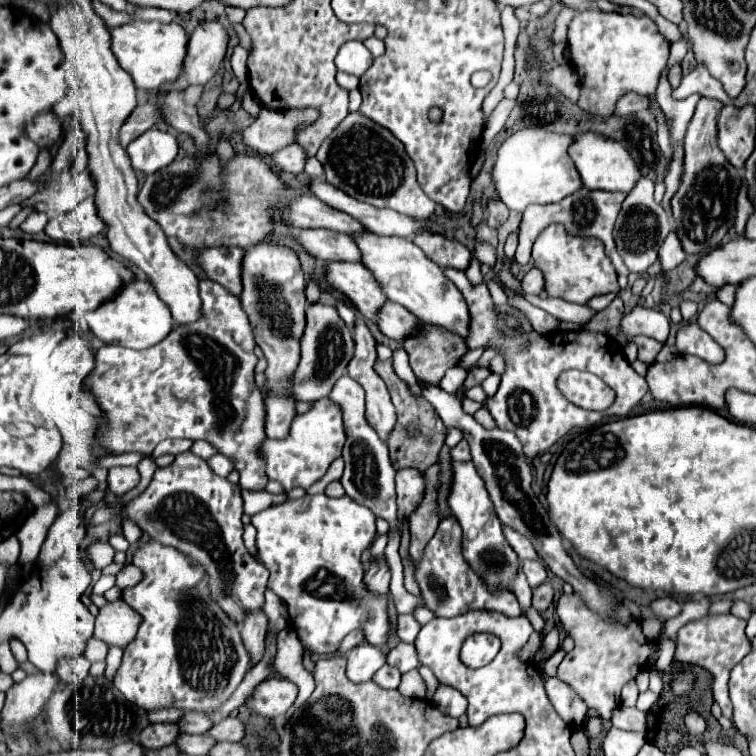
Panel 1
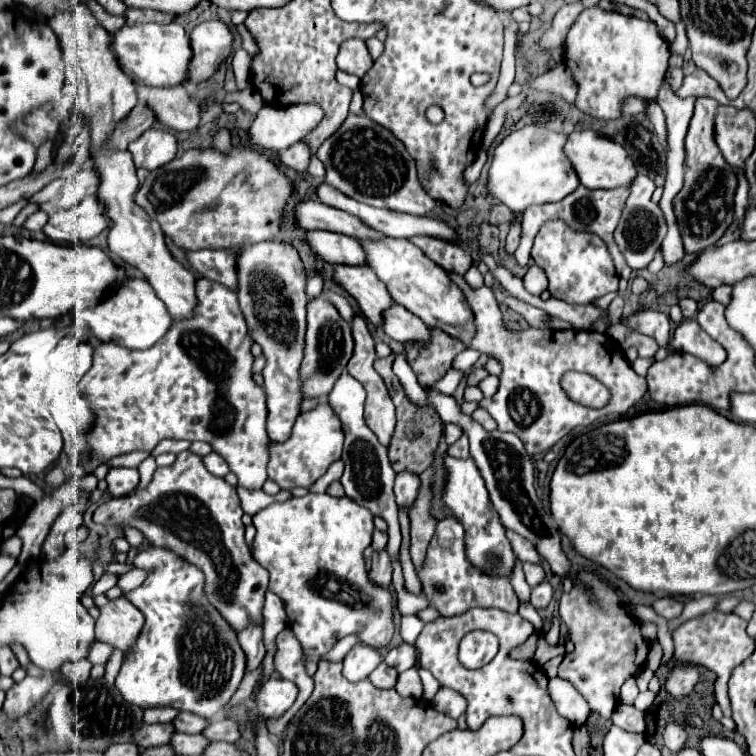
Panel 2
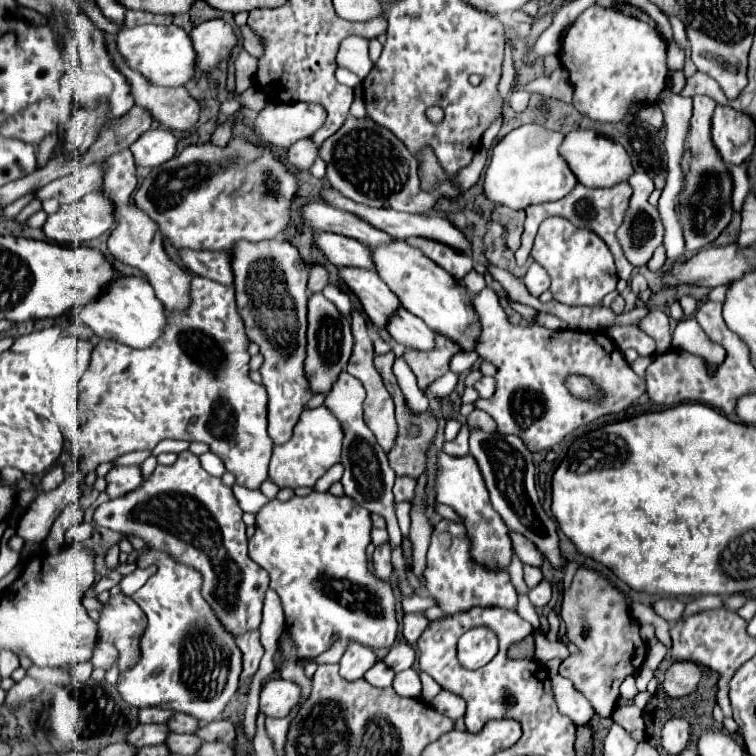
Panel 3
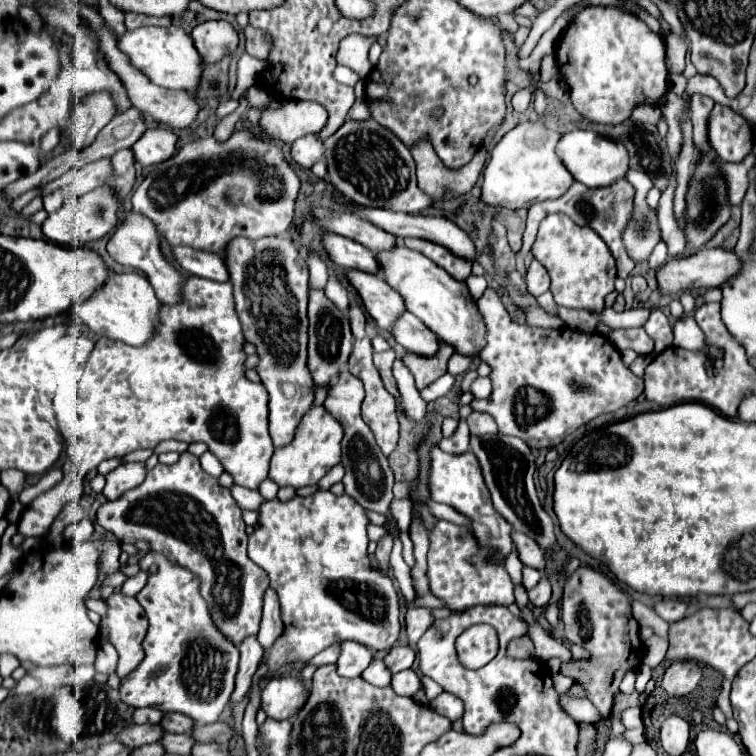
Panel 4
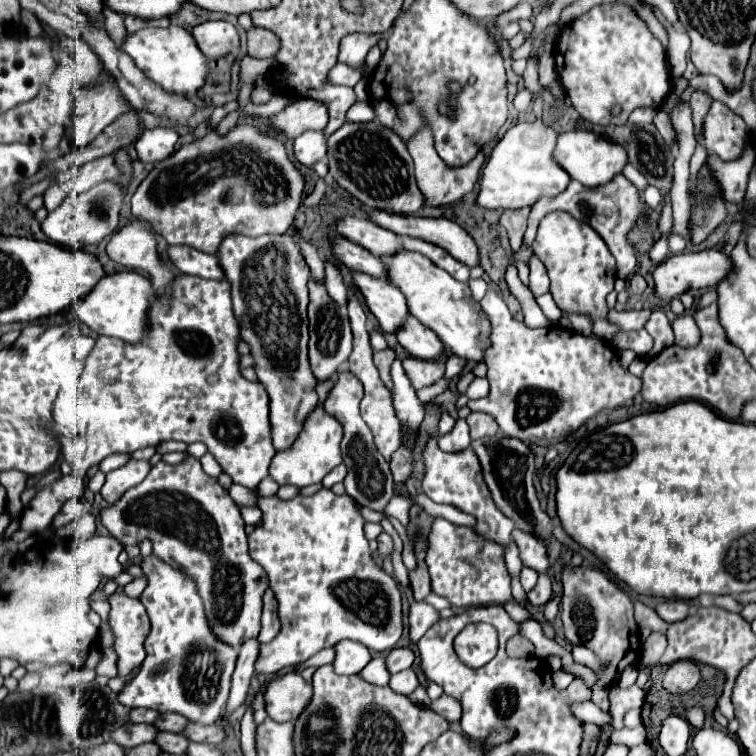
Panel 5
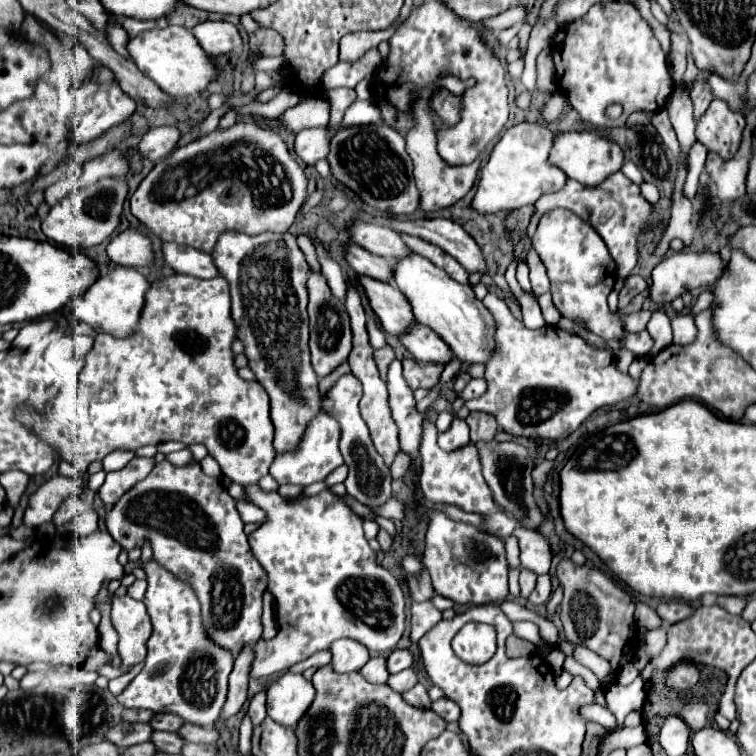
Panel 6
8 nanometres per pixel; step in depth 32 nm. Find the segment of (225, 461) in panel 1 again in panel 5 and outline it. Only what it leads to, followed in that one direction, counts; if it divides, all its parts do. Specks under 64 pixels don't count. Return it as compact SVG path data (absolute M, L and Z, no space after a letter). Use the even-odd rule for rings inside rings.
M206 452L206 454L200 458L200 464L202 464L202 468L204 468L204 472L206 472L208 476L218 478L218 476L220 476L220 472L222 472L222 468L220 468L218 460L216 460L210 452Z

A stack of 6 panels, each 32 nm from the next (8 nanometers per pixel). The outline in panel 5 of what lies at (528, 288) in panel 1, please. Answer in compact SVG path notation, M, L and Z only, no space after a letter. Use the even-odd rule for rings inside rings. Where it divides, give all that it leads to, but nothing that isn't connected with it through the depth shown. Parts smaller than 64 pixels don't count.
M532 256L530 258L530 284L528 284L530 292L538 298L540 294L548 292L548 286L550 286L550 278L546 274L544 264L536 256Z

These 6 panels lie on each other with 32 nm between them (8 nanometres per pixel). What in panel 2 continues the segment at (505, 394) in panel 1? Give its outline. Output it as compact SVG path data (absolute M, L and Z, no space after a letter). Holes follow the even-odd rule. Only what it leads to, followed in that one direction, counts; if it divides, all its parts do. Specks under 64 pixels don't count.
M448 272L450 280L464 292L468 306L474 314L476 334L470 340L470 348L488 352L502 362L500 386L492 398L484 398L480 408L488 410L502 432L514 432L528 452L528 456L546 452L572 428L590 426L602 416L616 414L624 416L648 390L646 378L638 376L628 360L620 354L620 346L606 334L592 330L558 330L544 332L538 328L528 330L506 330L502 326L502 312L488 286L470 288L462 274ZM568 370L588 372L596 376L604 386L612 390L612 400L602 410L592 410L572 402L564 390L560 390L560 378Z

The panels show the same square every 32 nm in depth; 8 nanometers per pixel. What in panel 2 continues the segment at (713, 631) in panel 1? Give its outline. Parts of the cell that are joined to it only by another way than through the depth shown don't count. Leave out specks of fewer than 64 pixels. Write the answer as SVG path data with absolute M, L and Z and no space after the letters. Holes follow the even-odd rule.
M708 612L696 620L684 622L676 632L674 638L674 660L682 664L696 664L712 670L716 674L716 702L722 708L724 716L732 716L730 698L728 698L728 680L732 670L744 662L754 652L754 640L746 634L746 620L738 618L736 614L722 614L722 612Z

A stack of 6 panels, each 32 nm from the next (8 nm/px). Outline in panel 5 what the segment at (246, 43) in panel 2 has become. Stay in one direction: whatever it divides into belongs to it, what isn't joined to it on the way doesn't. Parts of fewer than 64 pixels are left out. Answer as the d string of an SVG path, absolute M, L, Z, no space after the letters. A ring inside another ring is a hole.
M248 28L248 54L252 58L270 58L278 50L278 38L274 32L264 30L264 28Z

